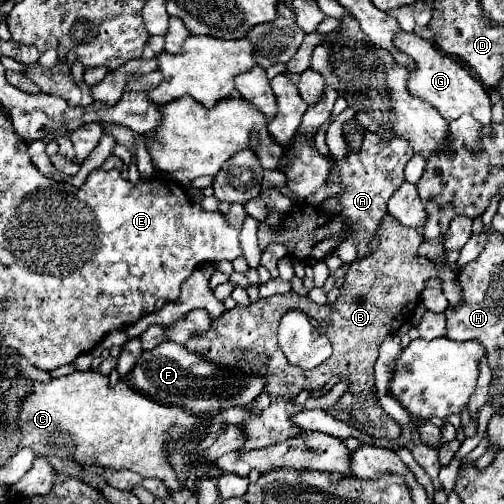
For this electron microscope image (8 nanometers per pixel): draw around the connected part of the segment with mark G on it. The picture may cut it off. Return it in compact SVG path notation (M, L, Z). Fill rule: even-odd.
M401 33L395 39L395 45L399 51L407 53L409 57L413 57L415 61L415 69L411 69L411 77L409 77L409 91L415 97L419 97L423 101L430 103L441 113L441 117L445 121L455 121L459 119L463 113L473 115L481 125L489 125L491 123L491 99L489 93L485 91L485 87L471 77L471 73L457 61L457 59L449 59L449 55L437 51L435 43L425 41L421 37L417 37L415 33Z

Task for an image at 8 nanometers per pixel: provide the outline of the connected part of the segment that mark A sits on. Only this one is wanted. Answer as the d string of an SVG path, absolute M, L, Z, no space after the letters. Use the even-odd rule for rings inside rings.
M363 131L359 151L347 149L347 155L343 159L331 159L331 169L335 165L339 169L341 191L333 195L333 199L337 201L337 209L333 213L327 213L323 205L295 205L287 215L283 215L277 227L271 227L267 221L259 221L259 249L265 251L271 243L281 243L293 259L323 261L337 249L341 241L353 239L357 243L357 257L367 257L369 241L375 237L375 229L381 217L387 213L389 197L405 181L403 169L411 157L413 153L405 139L395 137L385 143L375 133Z

